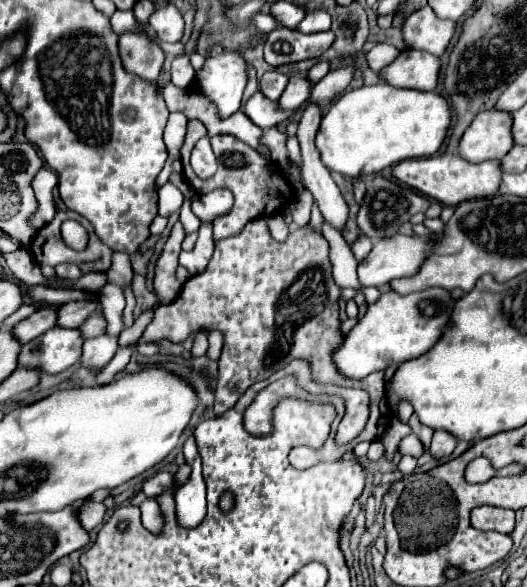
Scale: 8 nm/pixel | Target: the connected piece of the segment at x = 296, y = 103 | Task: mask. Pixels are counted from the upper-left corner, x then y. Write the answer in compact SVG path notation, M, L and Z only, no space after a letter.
M295 74L289 78L289 84L287 88L283 90L283 96L277 100L277 106L283 108L283 110L295 110L299 108L303 102L307 102L309 98L309 90L311 90L311 84L309 80L303 76L303 74Z

